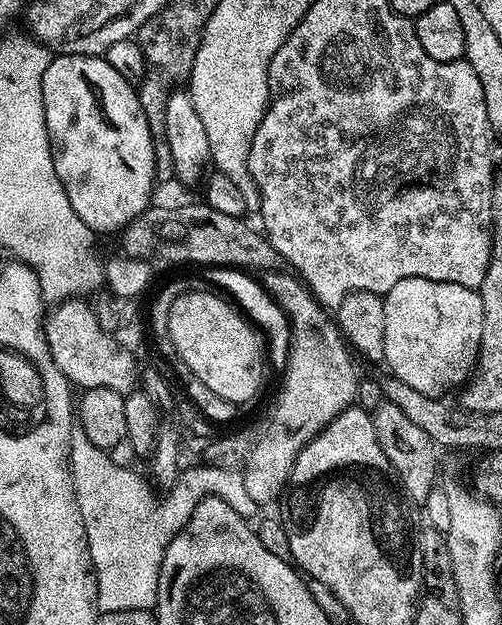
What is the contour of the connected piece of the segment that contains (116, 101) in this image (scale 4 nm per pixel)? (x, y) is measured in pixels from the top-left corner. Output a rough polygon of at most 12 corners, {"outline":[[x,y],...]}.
{"outline":[[55,55],[43,110],[81,223],[126,230],[153,201],[136,86]]}

